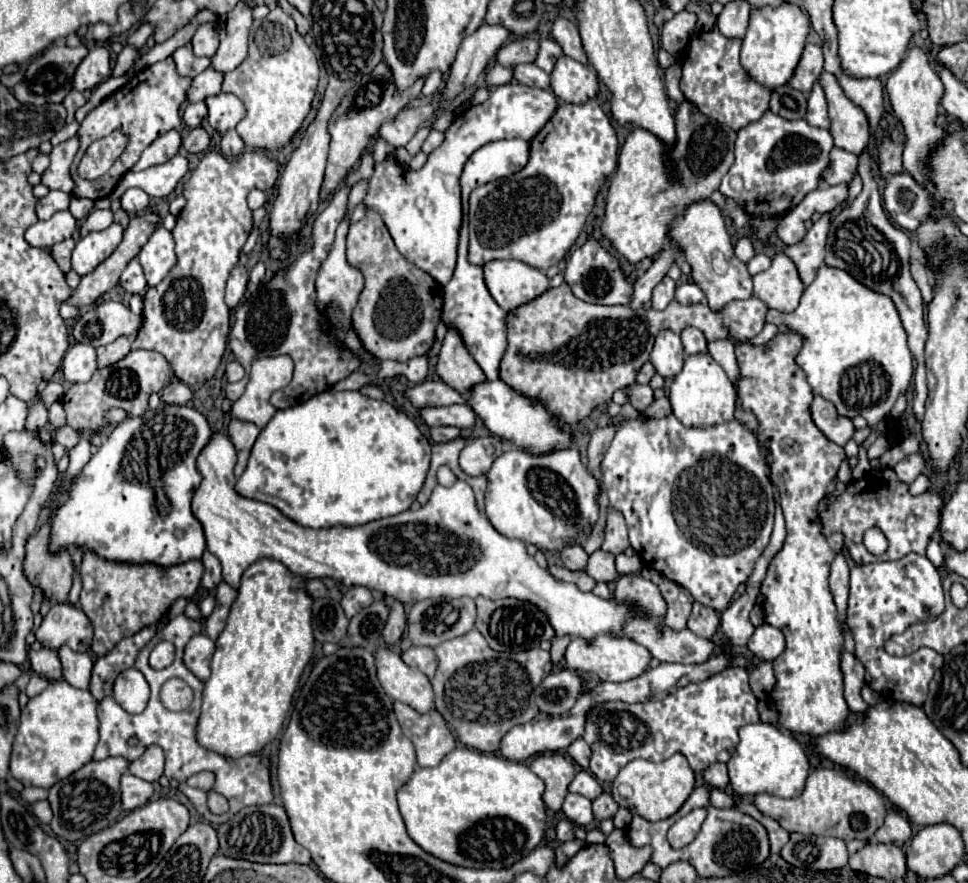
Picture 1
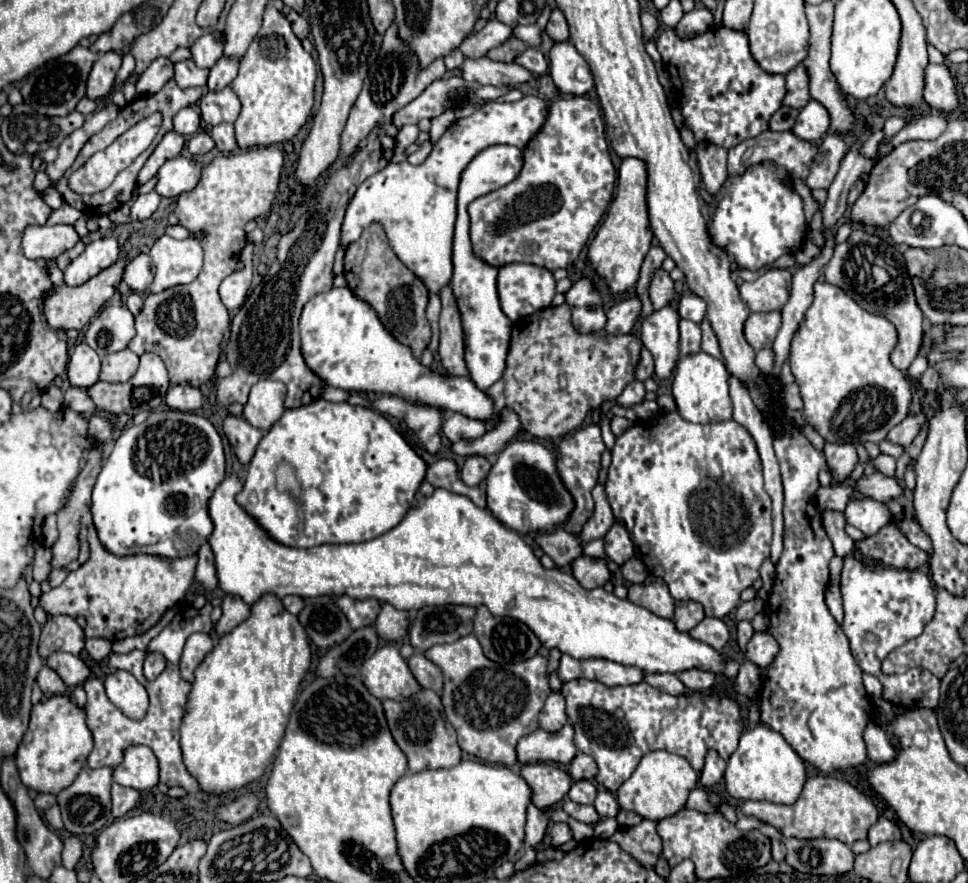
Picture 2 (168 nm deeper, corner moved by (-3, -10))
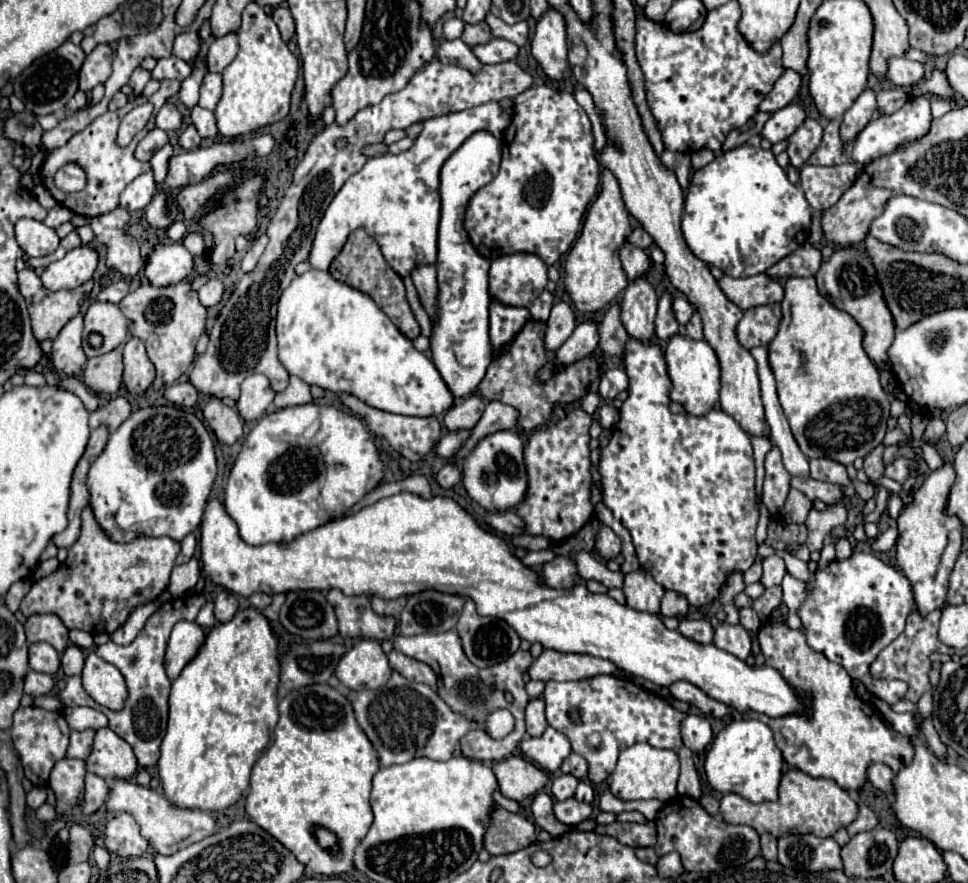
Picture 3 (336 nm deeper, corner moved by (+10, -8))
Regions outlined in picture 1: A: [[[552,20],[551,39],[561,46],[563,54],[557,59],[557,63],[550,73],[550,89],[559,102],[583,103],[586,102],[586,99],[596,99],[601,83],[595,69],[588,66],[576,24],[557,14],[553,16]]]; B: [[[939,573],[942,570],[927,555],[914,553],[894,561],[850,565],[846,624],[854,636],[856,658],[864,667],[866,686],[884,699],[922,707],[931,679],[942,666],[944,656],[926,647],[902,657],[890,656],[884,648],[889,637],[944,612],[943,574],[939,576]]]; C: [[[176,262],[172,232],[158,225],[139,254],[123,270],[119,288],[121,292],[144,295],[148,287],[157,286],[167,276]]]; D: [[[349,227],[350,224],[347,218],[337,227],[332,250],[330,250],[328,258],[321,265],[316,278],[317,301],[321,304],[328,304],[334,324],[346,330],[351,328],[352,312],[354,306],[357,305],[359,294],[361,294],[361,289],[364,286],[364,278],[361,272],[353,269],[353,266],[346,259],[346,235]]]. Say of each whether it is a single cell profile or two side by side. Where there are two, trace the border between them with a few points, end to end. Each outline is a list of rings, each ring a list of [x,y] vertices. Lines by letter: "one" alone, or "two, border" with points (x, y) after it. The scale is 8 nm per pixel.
A: two, border (563, 53), (575, 59), (587, 65)
B: one
C: two, border (135, 257), (138, 259), (148, 286)
D: one

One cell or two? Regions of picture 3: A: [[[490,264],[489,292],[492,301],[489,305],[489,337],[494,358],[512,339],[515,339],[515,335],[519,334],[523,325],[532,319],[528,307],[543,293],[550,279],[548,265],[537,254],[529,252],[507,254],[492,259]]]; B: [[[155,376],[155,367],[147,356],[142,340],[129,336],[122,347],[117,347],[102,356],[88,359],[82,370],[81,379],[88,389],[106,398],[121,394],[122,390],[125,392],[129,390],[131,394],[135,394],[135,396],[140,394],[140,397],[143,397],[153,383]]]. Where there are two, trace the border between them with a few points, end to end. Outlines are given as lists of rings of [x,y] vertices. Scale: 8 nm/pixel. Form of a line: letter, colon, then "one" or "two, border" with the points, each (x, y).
A: two, border (492, 299), (497, 299), (502, 303), (527, 307)
B: two, border (122, 347), (123, 368), (123, 389)

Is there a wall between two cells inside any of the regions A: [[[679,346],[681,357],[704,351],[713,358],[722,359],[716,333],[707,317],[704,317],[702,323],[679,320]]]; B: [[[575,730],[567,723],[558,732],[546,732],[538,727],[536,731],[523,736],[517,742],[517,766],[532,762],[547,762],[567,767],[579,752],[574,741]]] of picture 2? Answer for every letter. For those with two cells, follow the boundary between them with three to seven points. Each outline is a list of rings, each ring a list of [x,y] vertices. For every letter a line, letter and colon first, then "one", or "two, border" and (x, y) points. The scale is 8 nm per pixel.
A: two, border (699, 323), (701, 337), (701, 350)
B: one

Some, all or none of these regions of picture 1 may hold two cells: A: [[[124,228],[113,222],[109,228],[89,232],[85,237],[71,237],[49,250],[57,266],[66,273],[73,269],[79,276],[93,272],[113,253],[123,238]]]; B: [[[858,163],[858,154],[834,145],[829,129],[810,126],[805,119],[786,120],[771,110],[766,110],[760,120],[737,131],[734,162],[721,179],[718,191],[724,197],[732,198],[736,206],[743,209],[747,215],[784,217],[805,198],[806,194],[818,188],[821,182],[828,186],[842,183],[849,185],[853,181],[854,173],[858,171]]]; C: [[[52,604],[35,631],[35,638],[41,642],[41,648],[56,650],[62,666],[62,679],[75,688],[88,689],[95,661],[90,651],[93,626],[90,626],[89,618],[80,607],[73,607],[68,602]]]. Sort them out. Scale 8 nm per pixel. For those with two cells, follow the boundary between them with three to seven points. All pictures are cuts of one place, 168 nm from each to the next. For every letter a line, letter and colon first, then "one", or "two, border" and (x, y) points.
A: two, border (77, 238), (70, 256), (71, 268)
B: two, border (833, 144), (828, 151), (828, 164), (820, 174), (822, 181)
C: two, border (56, 651), (66, 644), (74, 650), (90, 653)

